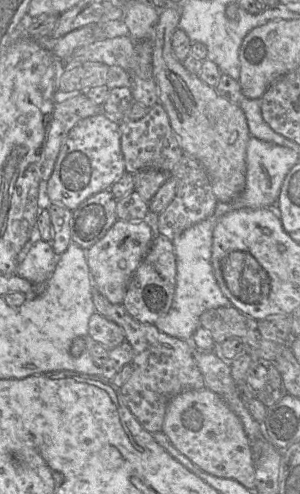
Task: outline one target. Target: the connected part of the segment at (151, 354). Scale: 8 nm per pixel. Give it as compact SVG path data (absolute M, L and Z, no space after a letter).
M95 287L93 302L96 312L122 327L125 340L133 348L132 373L119 388L125 404L146 431L151 434L163 432L162 426L169 402L182 392L206 387L204 377L194 359L194 345L189 340L159 331L154 324L137 321L122 304L112 304Z

